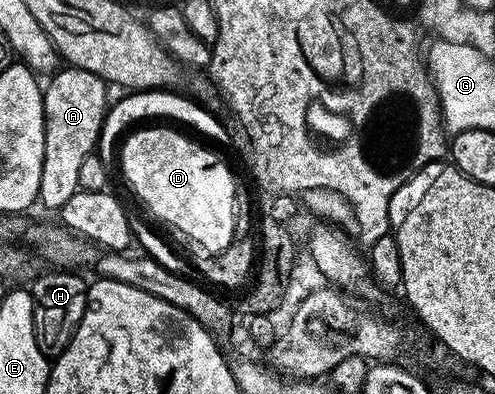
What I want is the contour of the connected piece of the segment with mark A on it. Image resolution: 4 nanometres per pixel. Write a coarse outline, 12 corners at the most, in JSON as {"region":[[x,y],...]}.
{"region":[[61,67],[43,89],[39,203],[80,191],[110,107],[98,74]]}

